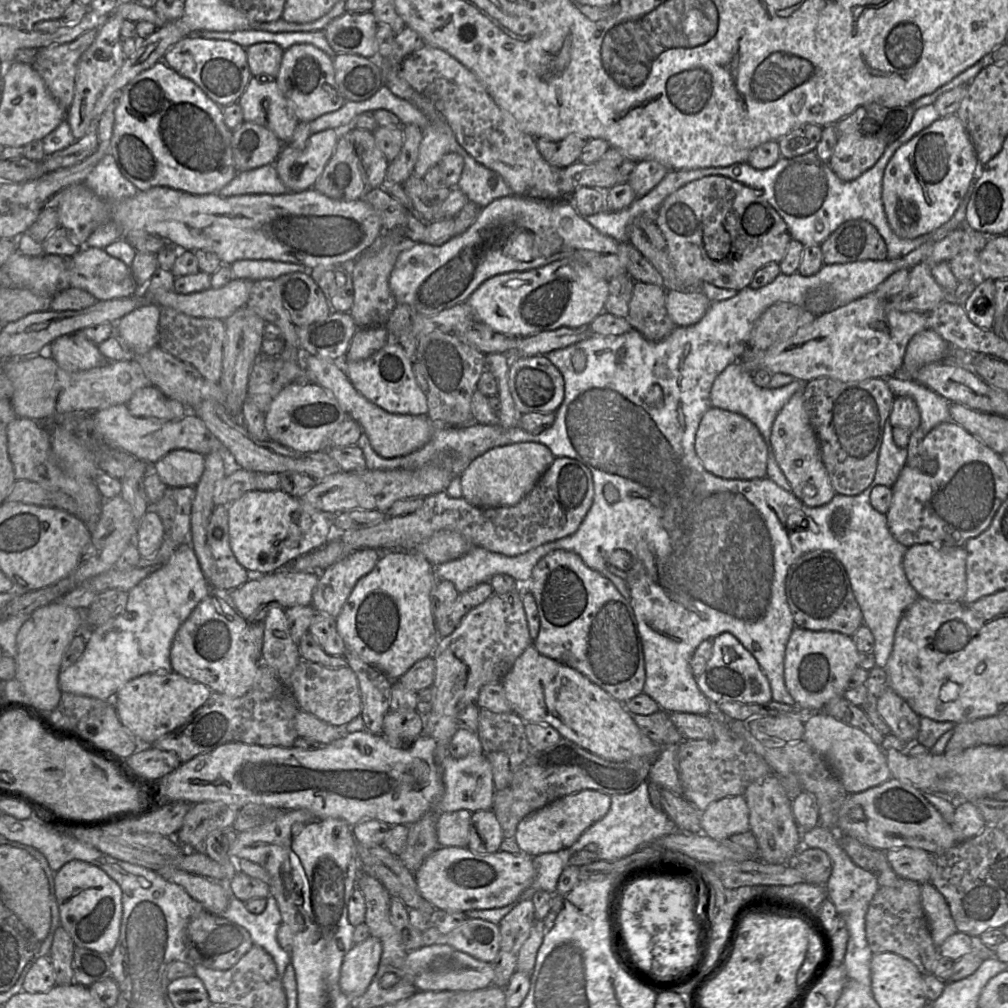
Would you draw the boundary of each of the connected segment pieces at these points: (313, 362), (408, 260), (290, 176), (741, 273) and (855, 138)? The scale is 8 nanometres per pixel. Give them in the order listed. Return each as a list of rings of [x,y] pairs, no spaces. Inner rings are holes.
[[[302,349],[302,363],[308,371],[311,382],[315,382],[330,391],[347,417],[359,423],[378,455],[384,458],[404,456],[421,448],[431,439],[434,424],[427,415],[402,415],[385,411],[367,400],[355,389],[338,362],[312,354],[304,354]]]
[[[511,195],[496,199],[482,208],[477,219],[465,232],[455,235],[442,245],[433,246],[423,242],[410,244],[396,260],[389,278],[389,287],[397,304],[408,304],[418,314],[432,316],[466,302],[484,281],[498,274],[527,271],[569,258],[609,283],[613,277],[627,274],[629,263],[642,256],[629,241],[620,242],[600,233],[577,212],[569,198],[566,201],[546,201]]]
[[[326,129],[311,134],[303,150],[283,144],[275,167],[289,192],[313,188],[333,155],[340,133],[336,129]]]
[[[721,175],[689,182],[669,195],[658,210],[655,224],[665,238],[676,276],[686,289],[710,283],[739,292],[749,287],[760,268],[770,262],[780,263],[792,240],[788,225],[760,192]]]
[[[851,133],[838,135],[829,165],[842,181],[852,181],[870,169],[888,144],[874,135]]]

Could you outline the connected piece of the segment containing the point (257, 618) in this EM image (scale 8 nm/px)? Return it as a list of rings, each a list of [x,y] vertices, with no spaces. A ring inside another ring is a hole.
[[[278,570],[261,577],[251,578],[241,586],[227,593],[227,599],[249,623],[263,622],[267,613],[272,608],[288,609],[293,606],[311,605],[319,573]]]

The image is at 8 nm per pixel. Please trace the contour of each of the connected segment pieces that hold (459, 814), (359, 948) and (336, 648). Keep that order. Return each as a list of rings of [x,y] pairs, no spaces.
[[[468,810],[438,814],[436,831],[439,845],[441,847],[467,847],[471,816],[472,813]]]
[[[369,936],[361,943],[353,944],[343,958],[340,970],[340,988],[351,1000],[362,996],[377,973],[382,955],[381,941]]]
[[[316,612],[311,620],[309,632],[327,654],[345,657],[346,644],[337,631],[335,618]]]

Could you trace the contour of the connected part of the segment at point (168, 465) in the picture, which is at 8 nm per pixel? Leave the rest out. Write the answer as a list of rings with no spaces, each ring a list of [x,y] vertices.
[[[173,450],[154,464],[155,473],[168,487],[195,487],[205,466],[205,455],[189,450]]]

